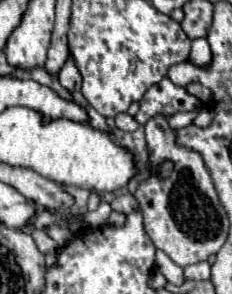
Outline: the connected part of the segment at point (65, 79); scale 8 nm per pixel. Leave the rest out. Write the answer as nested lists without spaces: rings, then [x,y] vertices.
[[[68,58],[68,62],[64,64],[64,68],[60,70],[60,74],[58,74],[58,80],[60,80],[60,84],[62,84],[62,86],[64,86],[68,92],[80,90],[82,78],[80,78],[80,72],[76,70],[76,64],[72,62],[72,58]]]

